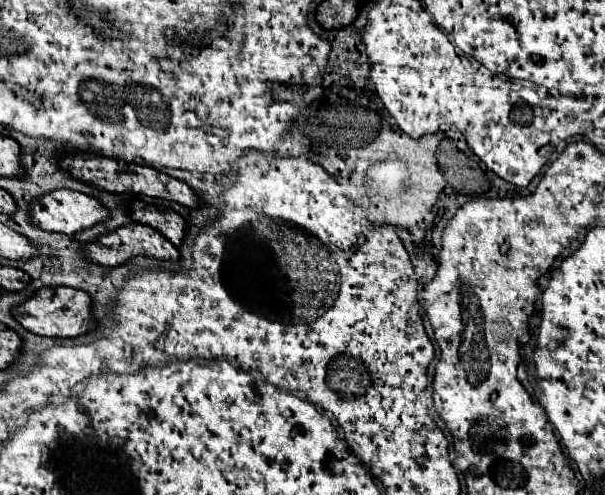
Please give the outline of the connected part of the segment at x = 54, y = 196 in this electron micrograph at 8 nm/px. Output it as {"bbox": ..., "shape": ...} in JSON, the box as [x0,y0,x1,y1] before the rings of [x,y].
{"bbox":[31,189,111,235],"shape":[[[57,189],[51,191],[39,199],[35,199],[35,203],[31,205],[31,221],[35,225],[39,225],[45,231],[57,231],[57,233],[65,233],[65,235],[73,235],[77,231],[89,229],[97,223],[105,223],[111,219],[109,209],[91,195],[79,193],[79,191],[71,191],[71,189]]]}

